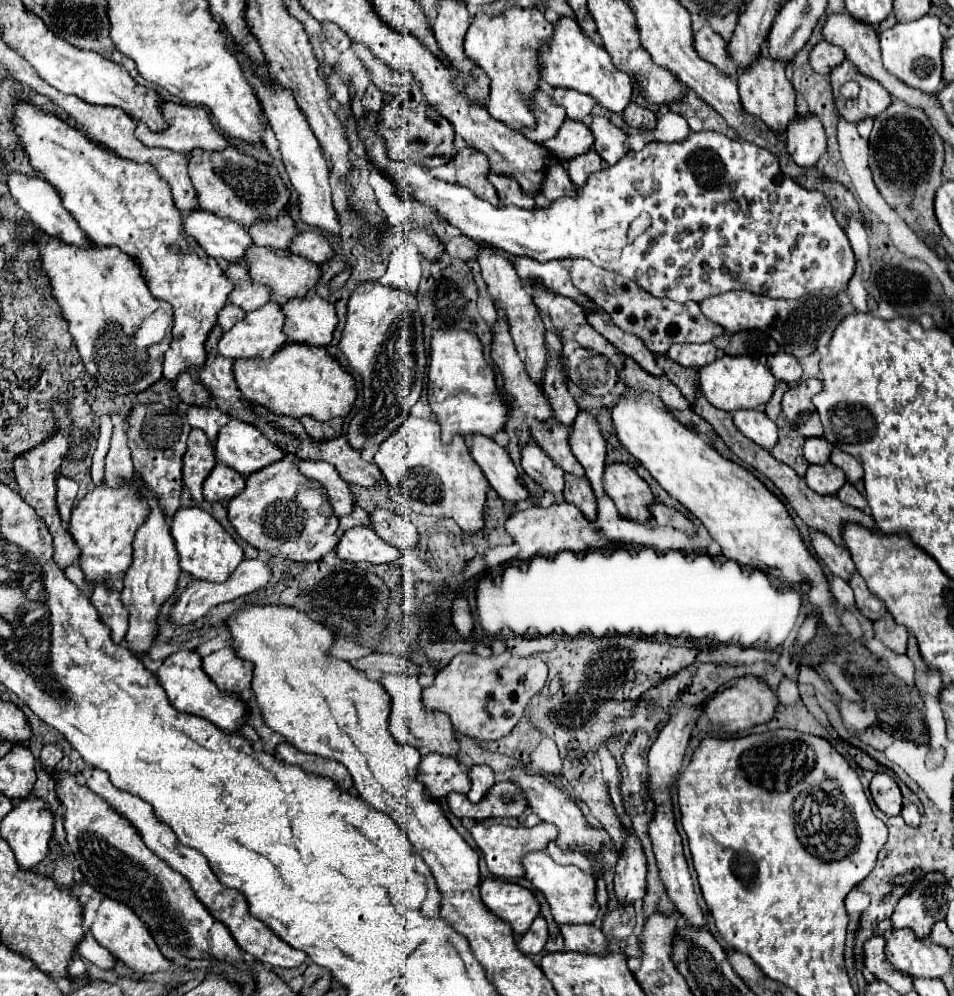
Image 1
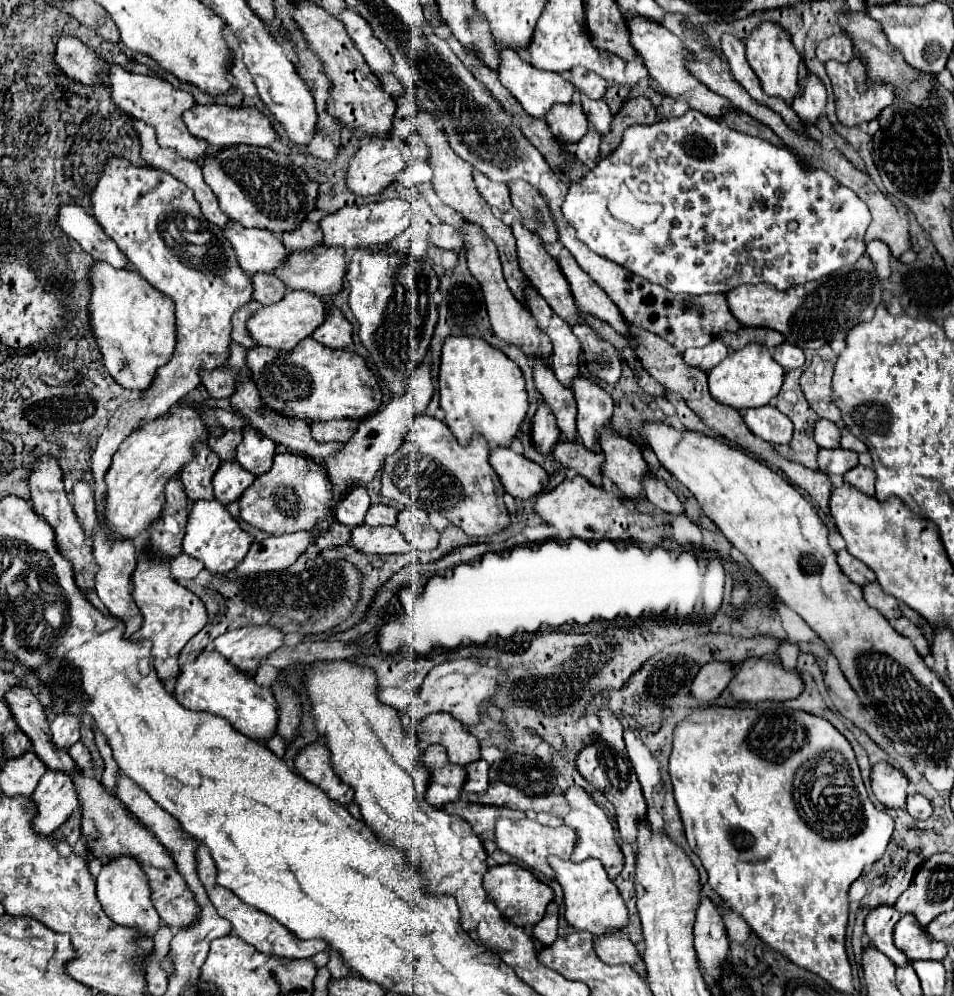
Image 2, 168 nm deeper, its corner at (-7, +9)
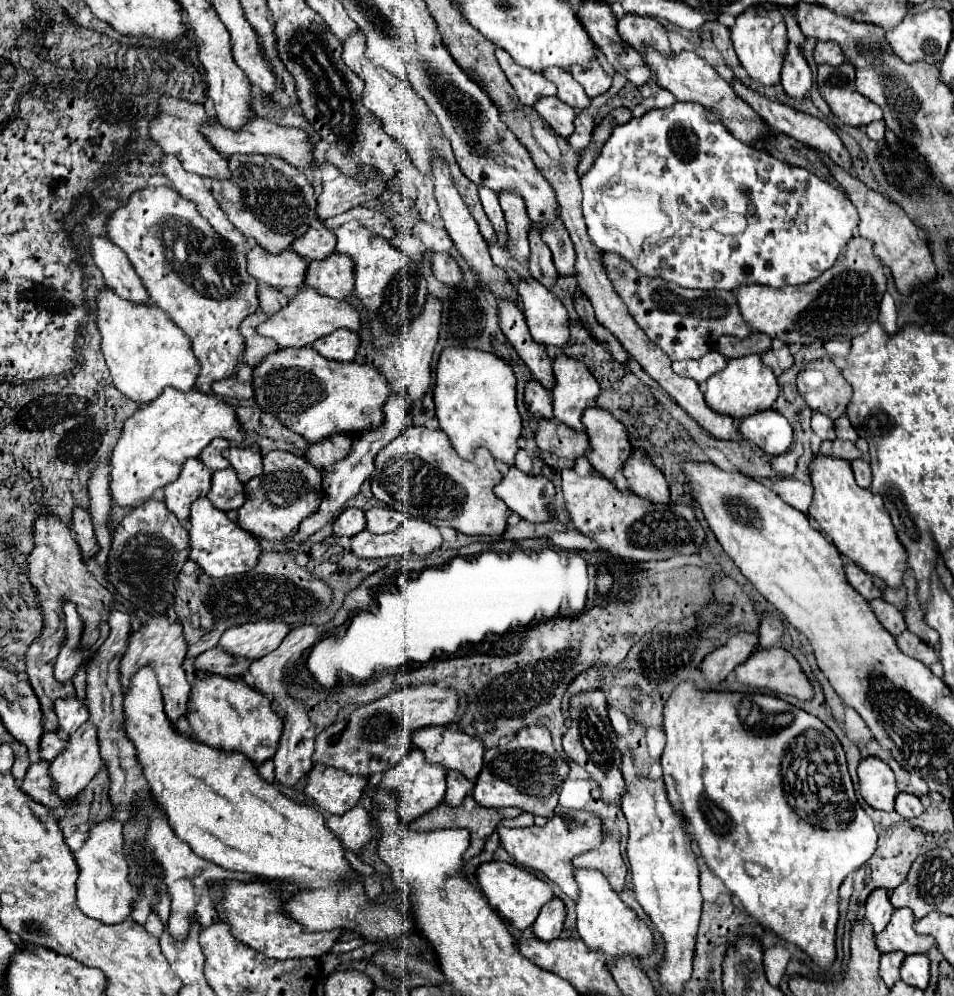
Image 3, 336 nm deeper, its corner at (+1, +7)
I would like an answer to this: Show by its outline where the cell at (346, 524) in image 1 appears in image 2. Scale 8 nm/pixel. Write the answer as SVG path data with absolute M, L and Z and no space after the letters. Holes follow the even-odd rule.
M378 503L378 505L370 505L364 523L368 523L368 525L396 525L396 517L398 517L398 511L394 507Z

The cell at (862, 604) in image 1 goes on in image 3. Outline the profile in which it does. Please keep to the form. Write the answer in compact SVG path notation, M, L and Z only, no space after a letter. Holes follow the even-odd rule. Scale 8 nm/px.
M874 599L870 601L870 607L874 611L874 615L878 617L878 621L882 623L882 627L892 633L894 637L900 635L902 631L906 631L906 623L904 623L904 615L890 603L886 603L884 599Z

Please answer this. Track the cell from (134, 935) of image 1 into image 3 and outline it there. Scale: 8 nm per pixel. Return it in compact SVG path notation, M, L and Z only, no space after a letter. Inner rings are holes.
M104 819L96 823L80 849L74 851L78 865L78 907L92 919L102 923L120 923L130 919L132 901L138 897L138 889L128 883L128 861L124 855L122 823L116 819Z

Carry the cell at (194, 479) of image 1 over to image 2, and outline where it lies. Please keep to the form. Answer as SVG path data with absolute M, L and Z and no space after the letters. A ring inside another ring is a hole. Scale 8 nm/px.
M200 441L194 443L192 451L194 451L192 461L180 471L180 481L186 487L186 495L190 501L214 499L212 477L220 467L220 457L208 447L208 443Z

